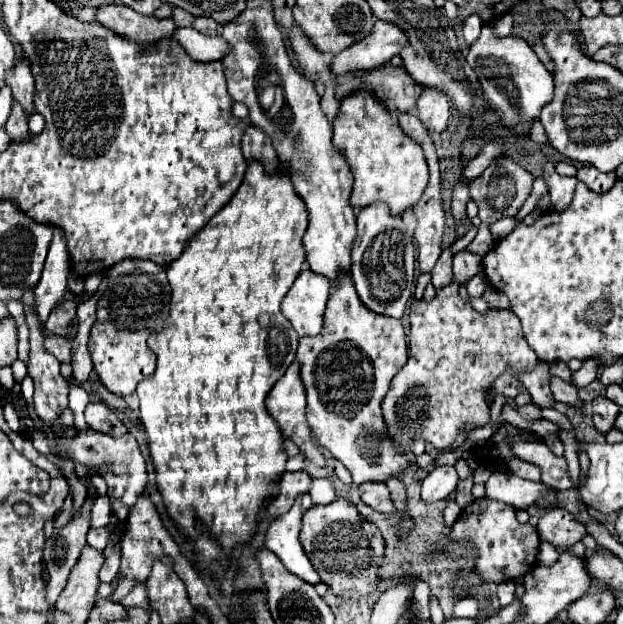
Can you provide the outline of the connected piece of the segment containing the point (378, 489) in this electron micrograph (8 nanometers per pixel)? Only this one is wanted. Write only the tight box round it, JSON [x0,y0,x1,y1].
[360,482,396,514]

